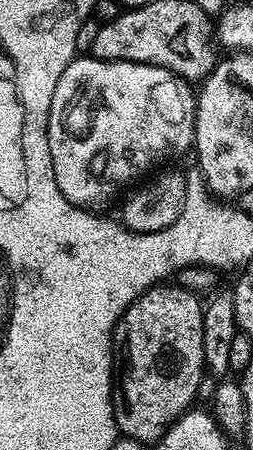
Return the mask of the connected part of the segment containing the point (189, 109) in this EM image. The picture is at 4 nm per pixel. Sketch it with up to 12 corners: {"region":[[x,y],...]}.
{"region":[[73,59],[49,145],[65,199],[97,210],[194,147],[190,81]]}

